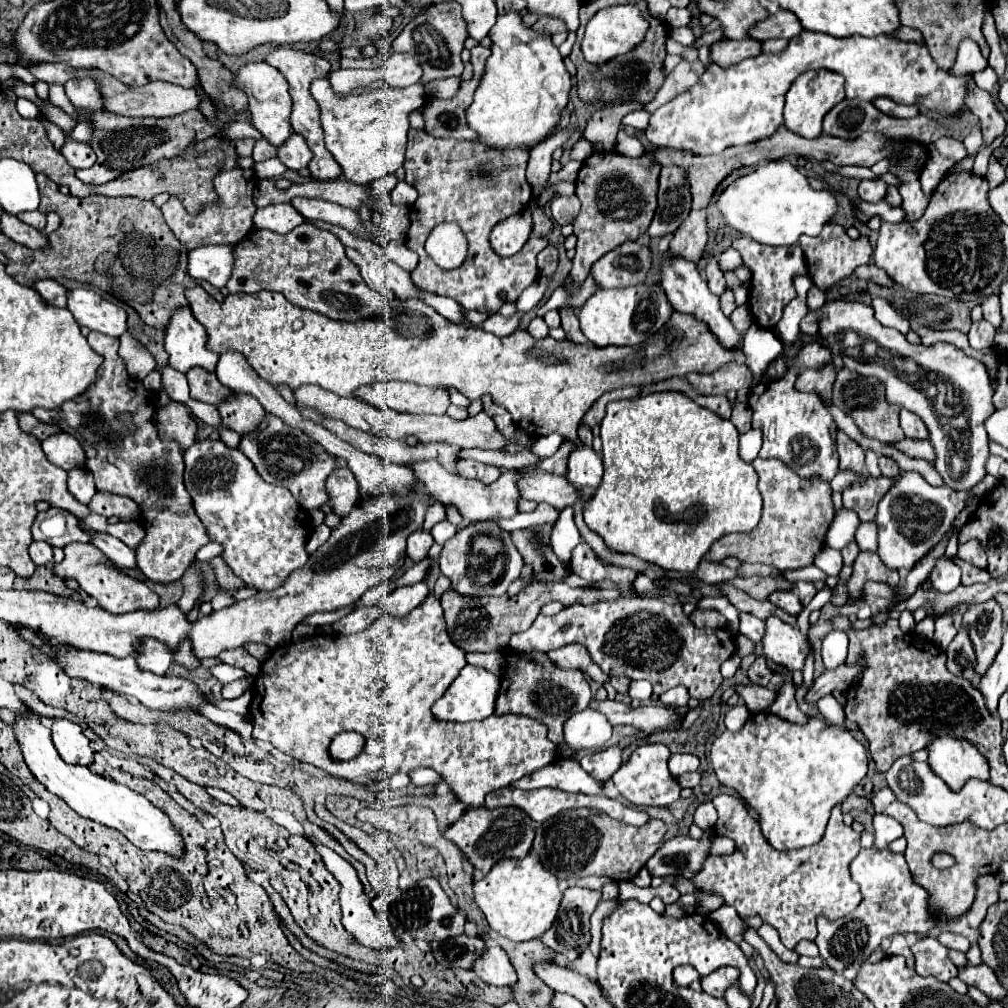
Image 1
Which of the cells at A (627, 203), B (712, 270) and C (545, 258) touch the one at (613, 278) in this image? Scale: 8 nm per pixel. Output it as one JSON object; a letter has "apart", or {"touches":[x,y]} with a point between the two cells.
{"A":{"touches":[612,250]},"B":"apart","C":"apart"}

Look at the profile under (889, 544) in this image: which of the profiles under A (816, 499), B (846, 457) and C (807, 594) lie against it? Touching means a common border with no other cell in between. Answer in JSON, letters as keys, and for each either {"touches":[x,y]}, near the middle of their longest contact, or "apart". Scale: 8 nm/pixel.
{"A":"apart","B":"apart","C":"apart"}

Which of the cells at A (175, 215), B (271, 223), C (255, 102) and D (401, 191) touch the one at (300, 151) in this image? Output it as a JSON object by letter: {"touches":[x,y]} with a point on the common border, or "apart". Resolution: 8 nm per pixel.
{"A":"apart","B":"apart","C":{"touches":[286,141]},"D":"apart"}

